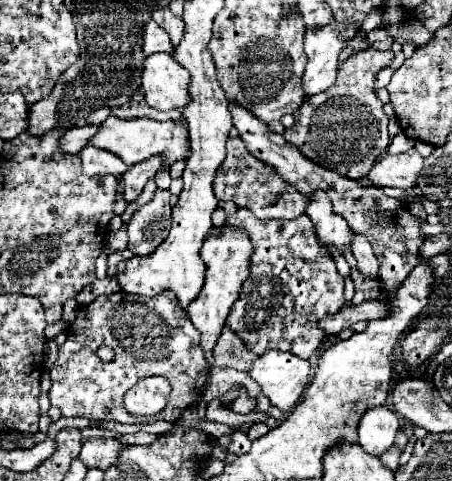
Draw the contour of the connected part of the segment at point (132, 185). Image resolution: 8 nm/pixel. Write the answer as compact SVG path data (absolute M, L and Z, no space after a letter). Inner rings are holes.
M154 155L142 163L136 163L134 167L128 167L128 171L122 175L122 181L124 181L124 199L128 203L136 201L140 191L144 189L146 181L152 179L158 171L158 167L164 163L164 157L162 155Z

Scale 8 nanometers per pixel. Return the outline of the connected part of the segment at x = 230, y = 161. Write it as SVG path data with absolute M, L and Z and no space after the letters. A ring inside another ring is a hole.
M240 137L228 139L226 149L228 155L214 179L214 195L218 201L234 201L238 207L248 207L258 219L296 219L298 215L306 213L310 201L294 191L294 187L284 183L274 167L250 155Z

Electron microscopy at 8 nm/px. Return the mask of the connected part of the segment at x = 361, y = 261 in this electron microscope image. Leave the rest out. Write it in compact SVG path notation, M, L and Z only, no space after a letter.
M354 235L354 243L352 243L352 253L358 261L358 271L368 277L368 279L376 279L378 277L378 259L370 247L370 243L366 243L366 239L362 239L360 235Z

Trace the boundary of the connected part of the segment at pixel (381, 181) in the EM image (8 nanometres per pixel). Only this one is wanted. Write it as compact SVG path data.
M410 149L400 155L380 157L378 163L368 173L368 181L380 187L400 187L408 189L416 185L416 179L422 169L422 155L416 149Z

